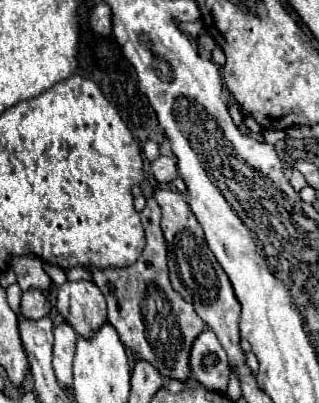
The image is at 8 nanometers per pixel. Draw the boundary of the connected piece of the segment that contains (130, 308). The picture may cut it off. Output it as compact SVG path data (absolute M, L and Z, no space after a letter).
M147 199L145 209L139 213L145 229L147 245L141 257L129 267L97 269L83 265L95 285L105 293L107 299L107 321L117 329L123 345L137 357L151 363L165 379L177 379L187 383L191 379L189 353L193 341L205 331L203 319L195 313L171 285L167 267L167 245L161 231L161 209L155 199Z

